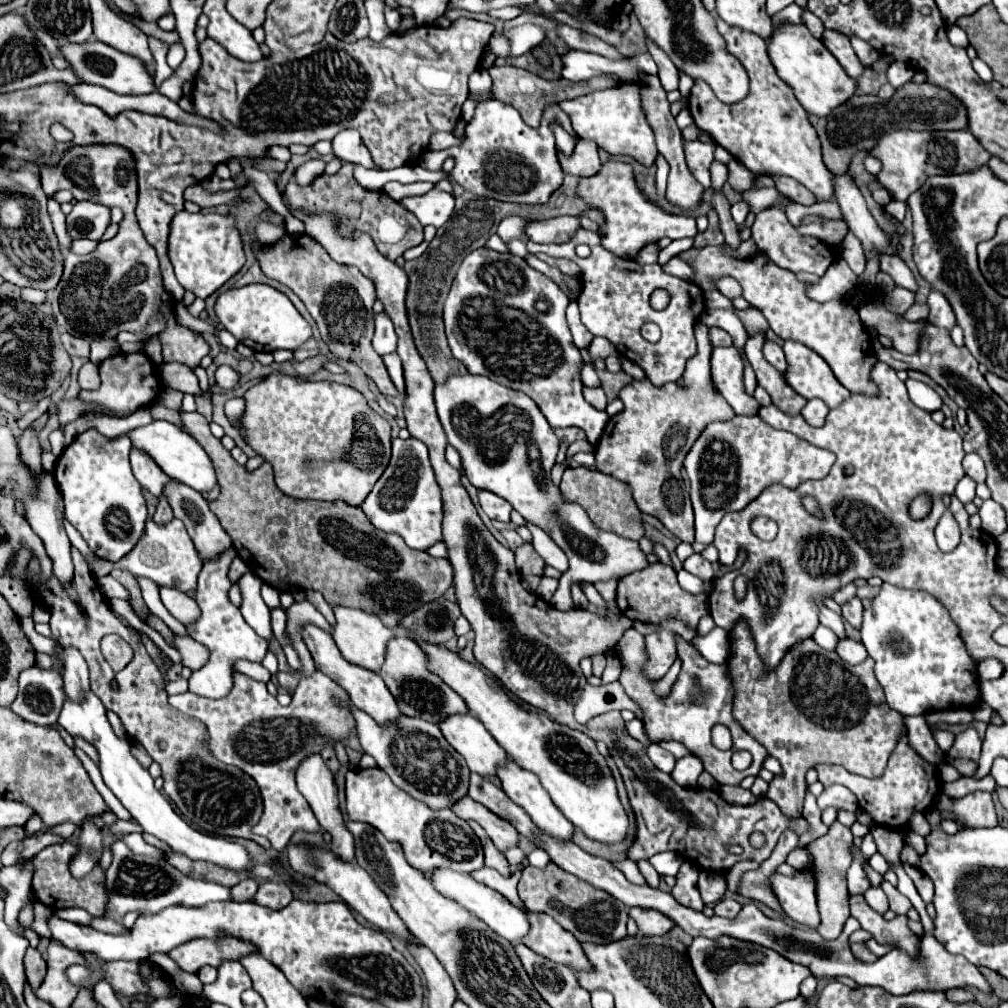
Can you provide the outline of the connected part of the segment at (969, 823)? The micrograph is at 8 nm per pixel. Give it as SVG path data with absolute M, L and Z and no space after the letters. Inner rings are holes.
M973 791L963 799L953 801L949 809L965 827L997 827L995 807L991 801L991 793L987 791Z

